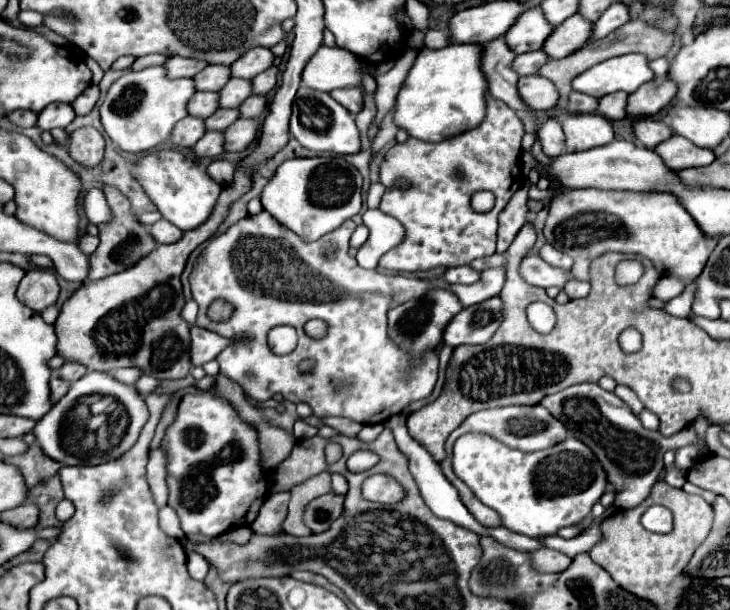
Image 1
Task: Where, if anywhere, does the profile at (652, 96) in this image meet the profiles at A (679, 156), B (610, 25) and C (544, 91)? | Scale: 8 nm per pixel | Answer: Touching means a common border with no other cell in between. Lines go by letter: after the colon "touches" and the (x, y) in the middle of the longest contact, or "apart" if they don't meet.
A: apart
B: apart
C: apart

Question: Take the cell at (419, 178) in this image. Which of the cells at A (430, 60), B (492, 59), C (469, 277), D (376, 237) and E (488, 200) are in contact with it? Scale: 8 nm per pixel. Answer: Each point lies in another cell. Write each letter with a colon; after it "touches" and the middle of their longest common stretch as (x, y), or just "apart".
A: touches (457, 134)
B: touches (502, 101)
C: touches (458, 266)
D: touches (403, 234)
E: touches (486, 211)

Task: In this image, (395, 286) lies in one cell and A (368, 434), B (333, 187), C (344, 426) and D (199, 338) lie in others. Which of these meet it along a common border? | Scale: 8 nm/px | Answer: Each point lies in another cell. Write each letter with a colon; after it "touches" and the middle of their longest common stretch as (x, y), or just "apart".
A: touches (374, 424)
B: touches (296, 233)
C: touches (345, 418)
D: touches (211, 331)

